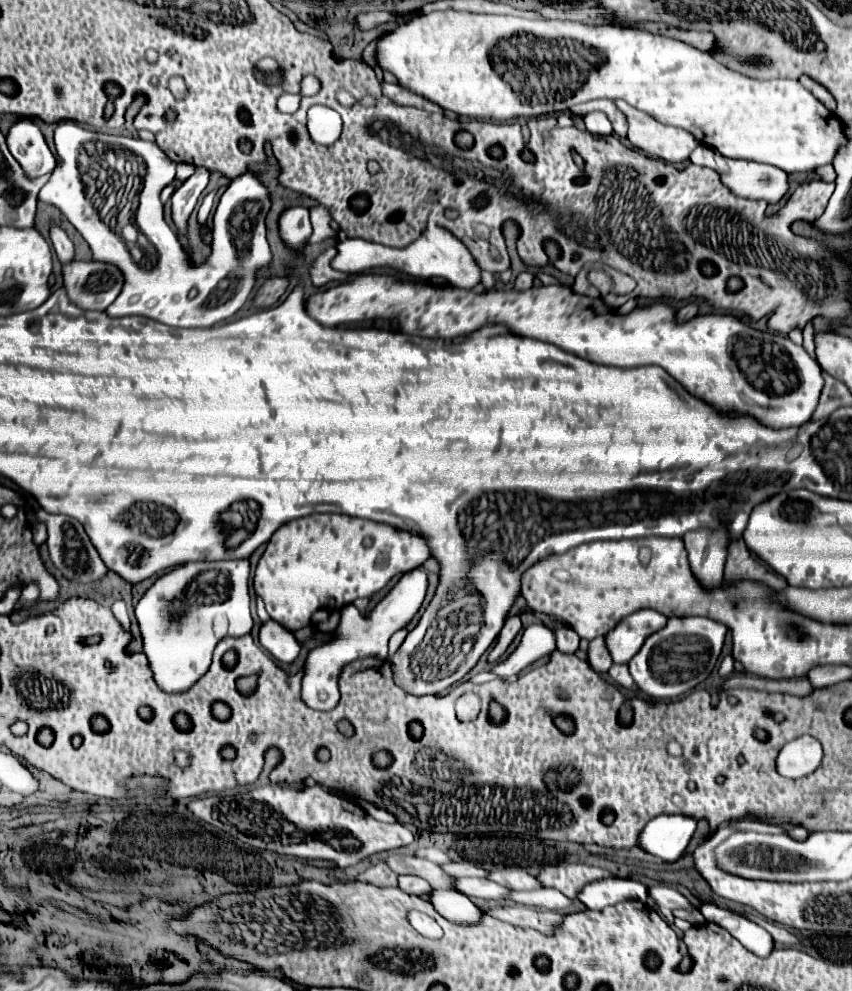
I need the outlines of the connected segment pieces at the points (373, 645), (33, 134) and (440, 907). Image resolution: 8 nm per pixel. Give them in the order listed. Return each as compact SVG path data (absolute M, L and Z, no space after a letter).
M416 568L412 572L406 572L400 578L400 582L384 596L382 602L378 602L378 606L370 612L370 615L362 616L354 604L344 607L340 612L336 638L332 642L321 645L320 648L314 648L308 654L306 674L302 680L302 700L314 710L332 710L340 700L338 674L343 666L354 660L368 657L385 660L388 656L390 637L416 616L416 612L420 610L426 598L426 590L428 590L428 576L424 570Z
M20 118L6 136L10 154L28 176L42 176L54 170L56 158L50 152L40 128L30 118Z
M432 890L430 902L444 918L458 924L472 924L480 918L480 910L470 902L470 898L456 890Z

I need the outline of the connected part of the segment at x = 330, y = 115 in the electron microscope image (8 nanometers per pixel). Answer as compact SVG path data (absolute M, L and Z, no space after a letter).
M312 106L308 110L308 118L314 120L316 136L326 136L326 144L334 144L342 130L342 120L338 112L326 106Z

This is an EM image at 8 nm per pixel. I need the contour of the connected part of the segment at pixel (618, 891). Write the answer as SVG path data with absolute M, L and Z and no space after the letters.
M608 878L596 880L582 888L578 900L584 902L590 910L604 910L624 900L640 900L646 902L646 886L636 880L622 880L622 878Z

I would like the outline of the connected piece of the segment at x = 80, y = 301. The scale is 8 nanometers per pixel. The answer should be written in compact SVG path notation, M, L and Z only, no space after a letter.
M106 262L62 264L64 286L70 302L82 310L106 310L122 292L122 272Z

